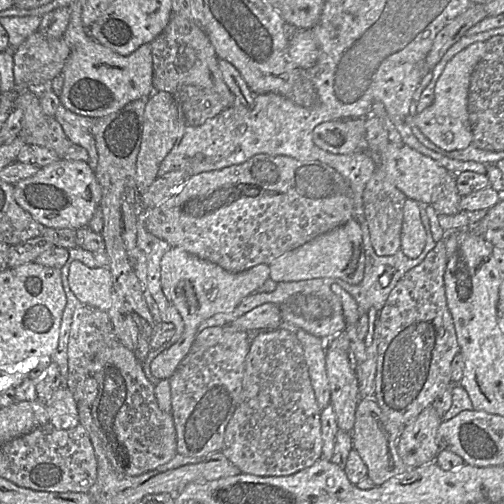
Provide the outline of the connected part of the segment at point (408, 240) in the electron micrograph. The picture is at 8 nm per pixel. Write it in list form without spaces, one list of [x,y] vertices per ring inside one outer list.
[[[406,197],[403,206],[400,250],[409,258],[418,257],[427,240],[418,201]]]

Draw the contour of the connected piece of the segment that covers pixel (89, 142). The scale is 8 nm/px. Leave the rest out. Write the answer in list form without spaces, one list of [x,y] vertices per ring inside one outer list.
[[[63,105],[58,107],[55,118],[69,140],[87,150],[89,154],[88,163],[95,172],[99,156],[92,129],[96,119],[76,114]]]

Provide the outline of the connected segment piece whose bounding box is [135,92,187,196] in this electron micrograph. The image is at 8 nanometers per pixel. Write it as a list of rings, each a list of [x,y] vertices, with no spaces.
[[[154,92],[148,98],[144,112],[143,139],[137,157],[135,176],[135,187],[142,196],[156,180],[162,161],[180,142],[186,127],[183,112],[172,94]]]

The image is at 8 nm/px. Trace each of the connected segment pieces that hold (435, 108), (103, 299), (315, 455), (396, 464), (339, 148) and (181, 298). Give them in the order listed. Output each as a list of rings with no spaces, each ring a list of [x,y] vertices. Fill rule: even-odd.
[[[476,42],[456,54],[445,65],[436,81],[432,103],[415,115],[414,124],[426,138],[443,150],[464,149],[472,143],[468,114],[469,87],[474,69],[482,59],[485,49],[485,42]]]
[[[79,261],[70,265],[70,290],[81,304],[108,310],[113,295],[112,274],[108,267],[91,269]]]
[[[292,327],[255,332],[245,359],[240,402],[226,426],[220,451],[243,474],[289,476],[313,465],[321,458],[321,410],[311,385],[303,348]]]
[[[360,398],[356,412],[355,423],[350,432],[353,450],[355,450],[368,469],[368,477],[375,485],[381,485],[388,479],[404,473],[411,468],[401,459],[397,444],[403,427],[392,422],[381,410],[376,400],[371,398]]]
[[[364,118],[341,119],[321,123],[313,131],[313,142],[320,149],[339,155],[369,150]]]
[[[171,247],[160,262],[160,283],[163,293],[181,315],[183,332],[172,344],[168,343],[148,365],[148,377],[169,379],[189,352],[200,323],[210,316],[232,310],[244,297],[252,294],[269,278],[268,263],[254,263],[239,271],[227,271],[221,266],[194,256],[178,247]]]

